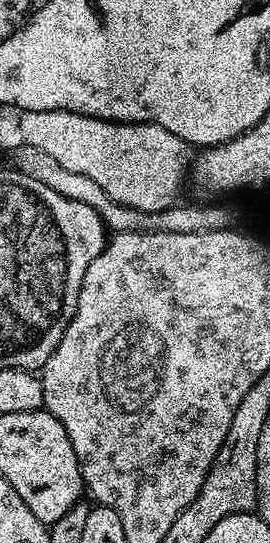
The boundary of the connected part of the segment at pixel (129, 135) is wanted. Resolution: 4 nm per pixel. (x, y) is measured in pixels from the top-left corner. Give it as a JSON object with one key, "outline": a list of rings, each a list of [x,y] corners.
{"outline":[[[24,110],[22,113],[18,115],[19,117],[19,134],[21,137],[22,145],[24,146],[32,146],[33,148],[37,148],[40,152],[45,152],[50,158],[53,160],[59,161],[63,167],[69,168],[72,172],[78,172],[80,176],[89,176],[89,180],[95,181],[104,192],[106,192],[108,198],[112,198],[114,202],[117,204],[125,204],[129,208],[137,208],[141,212],[149,212],[152,214],[153,212],[161,212],[162,210],[167,210],[170,206],[176,205],[177,199],[175,198],[179,194],[179,189],[183,186],[183,178],[185,182],[185,175],[189,170],[189,154],[187,158],[187,153],[189,153],[189,147],[186,142],[183,142],[177,136],[173,136],[173,132],[169,132],[165,128],[161,128],[157,124],[153,124],[152,122],[110,122],[109,120],[105,120],[104,118],[94,118],[93,116],[85,116],[84,114],[78,114],[77,112],[69,112],[68,110]]]}

